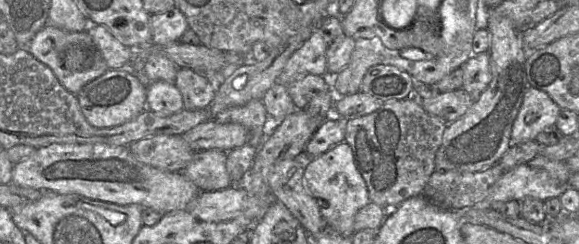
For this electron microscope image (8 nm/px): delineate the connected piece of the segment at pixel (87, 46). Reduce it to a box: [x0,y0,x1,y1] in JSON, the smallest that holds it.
[26,24,109,95]

